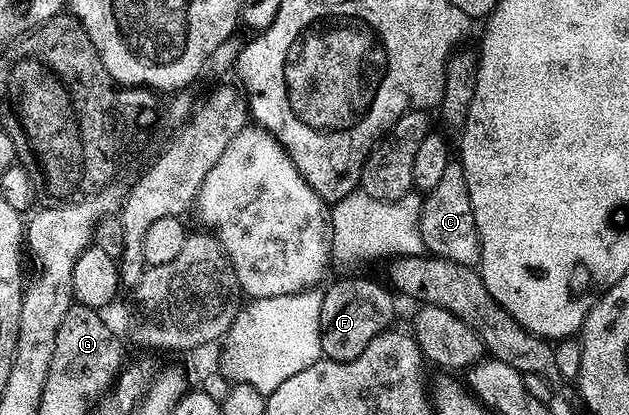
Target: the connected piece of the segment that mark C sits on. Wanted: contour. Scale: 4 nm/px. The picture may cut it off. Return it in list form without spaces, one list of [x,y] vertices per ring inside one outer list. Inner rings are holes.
[[[448,161],[437,188],[430,190],[422,199],[420,232],[426,249],[434,257],[478,267],[479,233],[477,224],[473,220],[473,204],[469,204],[469,184],[465,184],[462,162]]]

